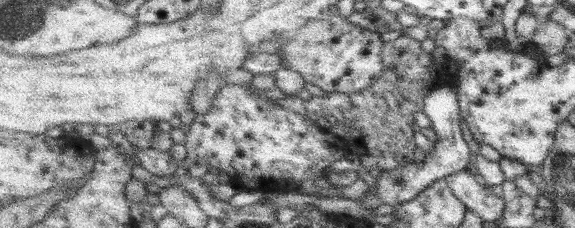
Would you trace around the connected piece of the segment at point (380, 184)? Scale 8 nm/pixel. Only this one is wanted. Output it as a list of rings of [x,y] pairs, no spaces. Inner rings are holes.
[[[442,85],[426,97],[425,113],[433,120],[433,128],[439,134],[438,142],[434,150],[427,154],[427,158],[417,164],[399,166],[396,170],[385,170],[376,181],[371,182],[371,188],[366,197],[359,199],[364,205],[377,208],[381,205],[397,206],[400,203],[411,201],[423,194],[429,186],[433,186],[440,179],[446,179],[449,175],[469,169],[469,165],[475,163],[475,156],[469,143],[463,137],[461,129],[461,117],[463,115],[460,99],[457,96],[455,85]]]

